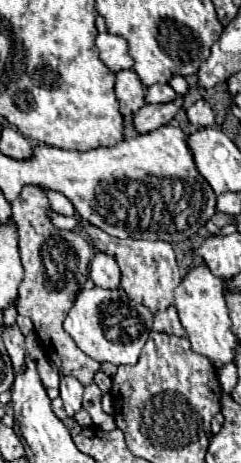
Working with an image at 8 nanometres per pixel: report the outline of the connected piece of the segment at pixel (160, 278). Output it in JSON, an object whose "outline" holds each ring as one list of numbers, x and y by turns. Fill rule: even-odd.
{"outline":[[57,214,57,218,51,218,51,220,53,220,53,224,57,224,63,230,73,230,77,226,83,226,87,230,89,238,93,240,95,250,105,252,117,260,119,270,121,270,121,288,127,292,127,296,131,300,147,306,151,312,159,312,159,310,165,310,167,306,171,306,173,290,181,282,181,270,179,270,179,264,175,260,173,246,169,242,163,242,163,240,151,242,151,240,137,240,137,238,125,238,125,240,113,238,107,232,103,232,101,228,81,220,79,216,65,218,65,216]]}

